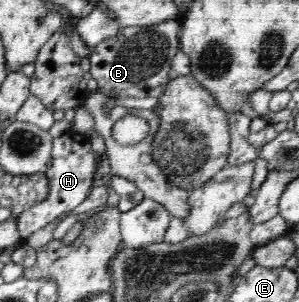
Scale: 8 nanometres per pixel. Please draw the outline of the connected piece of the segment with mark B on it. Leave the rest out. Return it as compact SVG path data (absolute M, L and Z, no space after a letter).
M180 19L164 20L154 26L120 27L116 36L97 44L89 59L100 92L120 101L126 97L159 99L171 80L168 72L172 59L180 51L180 31Z

